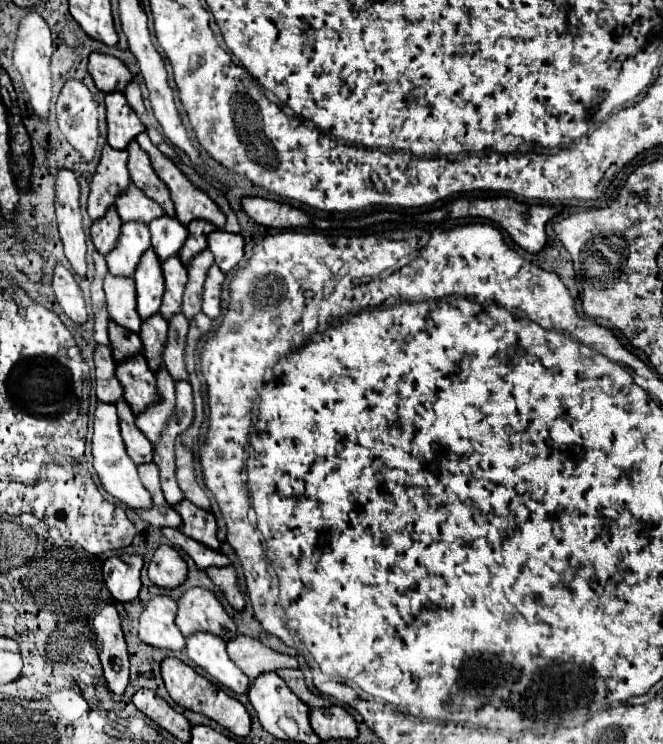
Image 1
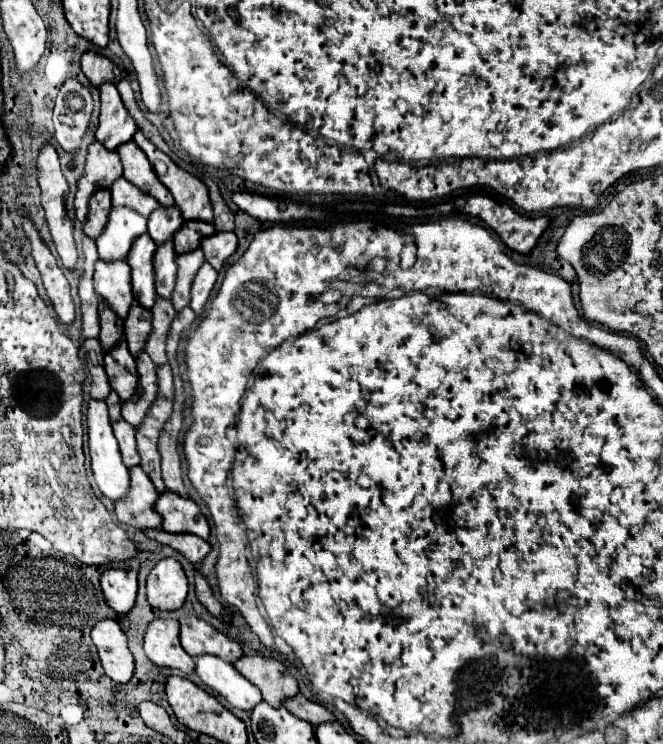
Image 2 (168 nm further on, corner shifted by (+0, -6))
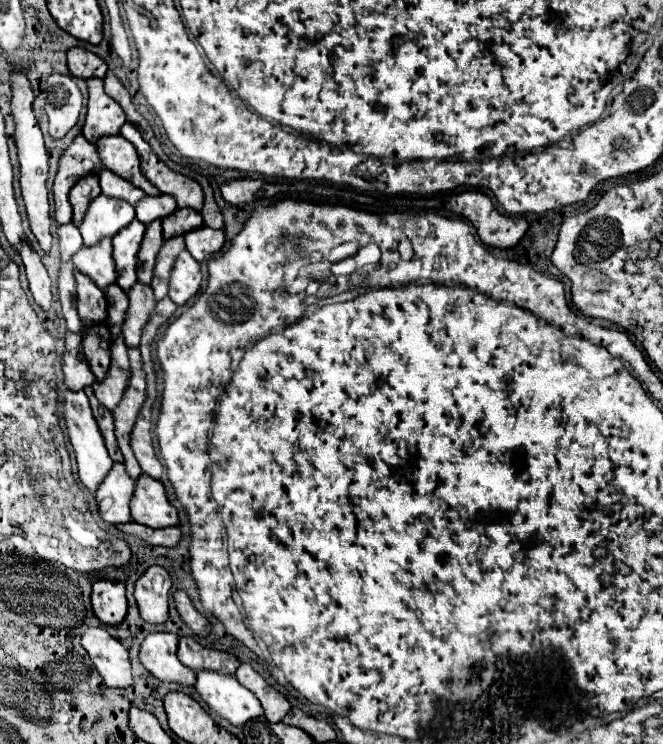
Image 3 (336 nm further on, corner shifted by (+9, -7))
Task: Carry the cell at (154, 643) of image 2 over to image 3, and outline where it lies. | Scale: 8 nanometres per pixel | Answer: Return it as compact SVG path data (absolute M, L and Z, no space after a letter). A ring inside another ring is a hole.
M168 632L150 634L140 648L140 662L162 682L176 682L180 686L194 686L196 672L186 668L178 656L178 636Z

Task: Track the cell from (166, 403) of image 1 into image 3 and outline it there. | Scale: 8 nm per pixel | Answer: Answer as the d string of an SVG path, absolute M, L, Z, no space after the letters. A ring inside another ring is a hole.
M122 336L112 338L110 356L112 356L112 360L110 360L110 368L108 368L106 378L102 382L92 384L96 398L108 410L112 410L118 404L118 400L122 400L122 394L124 394L124 388L126 388L128 376L130 376L130 370L128 370L130 362L128 362L128 356L126 356L126 342L122 340Z

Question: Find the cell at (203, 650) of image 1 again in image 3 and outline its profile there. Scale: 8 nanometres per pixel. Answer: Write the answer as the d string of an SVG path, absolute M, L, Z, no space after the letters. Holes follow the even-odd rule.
M198 672L196 692L218 716L226 718L232 726L244 726L248 720L264 714L258 698L234 680L220 672Z

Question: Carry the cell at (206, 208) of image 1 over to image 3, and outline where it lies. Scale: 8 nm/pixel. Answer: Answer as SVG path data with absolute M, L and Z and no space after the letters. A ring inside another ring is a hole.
M126 122L120 128L120 134L134 144L134 148L138 150L138 156L142 158L142 172L144 176L162 192L162 194L170 194L176 198L178 208L194 208L194 210L202 210L202 188L196 180L172 172L154 152L152 148L144 142L144 138L140 136L138 128L132 122Z

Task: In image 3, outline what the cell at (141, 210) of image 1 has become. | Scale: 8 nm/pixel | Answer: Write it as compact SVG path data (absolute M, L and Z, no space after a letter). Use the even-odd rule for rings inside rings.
M110 170L100 172L100 188L102 188L102 194L126 200L130 204L136 204L144 196L144 192L140 188L136 188L134 184L130 184L128 180L120 178L118 174L114 174Z

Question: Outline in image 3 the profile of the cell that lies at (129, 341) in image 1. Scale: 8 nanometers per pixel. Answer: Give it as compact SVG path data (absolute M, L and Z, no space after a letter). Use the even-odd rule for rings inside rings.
M74 270L76 276L76 304L78 304L78 316L84 320L84 326L104 322L106 320L106 298L104 292L82 272Z

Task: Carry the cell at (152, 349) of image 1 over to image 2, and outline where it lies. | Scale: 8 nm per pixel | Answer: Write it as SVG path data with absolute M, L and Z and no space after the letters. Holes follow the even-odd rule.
M135 303L135 307L131 307L131 315L125 319L125 339L131 355L139 357L139 353L145 351L145 341L149 339L151 329L151 311L143 311L143 307Z

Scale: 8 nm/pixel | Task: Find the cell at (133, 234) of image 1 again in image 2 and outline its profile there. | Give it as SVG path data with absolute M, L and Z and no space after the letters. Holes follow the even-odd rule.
M113 207L109 223L97 239L99 257L107 263L127 259L135 239L143 233L147 233L147 219L135 215L135 211L121 211Z

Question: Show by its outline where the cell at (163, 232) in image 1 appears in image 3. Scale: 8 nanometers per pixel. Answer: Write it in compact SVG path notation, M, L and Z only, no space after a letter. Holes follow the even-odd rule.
M158 194L158 196L144 196L134 208L136 208L136 218L142 224L150 224L150 222L154 222L158 218L168 216L178 206L176 206L176 200L172 196Z

